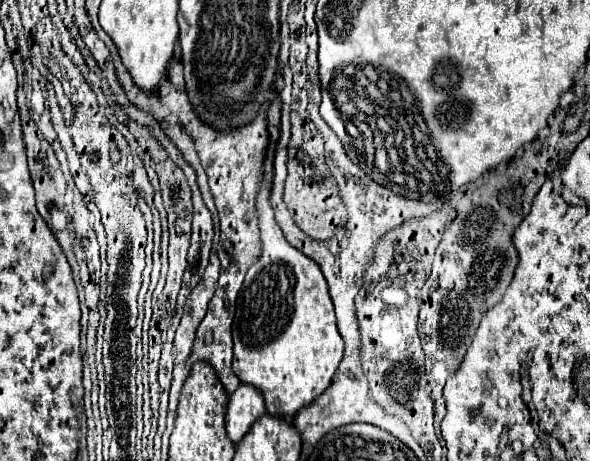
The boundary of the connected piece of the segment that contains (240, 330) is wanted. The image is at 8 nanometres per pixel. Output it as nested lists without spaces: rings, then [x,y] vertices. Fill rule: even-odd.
[[[263,175],[261,191],[257,195],[263,253],[257,259],[257,263],[253,263],[247,271],[247,277],[237,297],[237,309],[233,319],[233,373],[243,383],[251,383],[263,393],[269,415],[287,417],[295,415],[301,407],[315,401],[331,385],[333,373],[343,357],[343,339],[335,325],[333,303],[319,265],[307,255],[303,255],[299,249],[295,249],[283,237],[281,229],[273,219],[269,193],[271,185]]]

